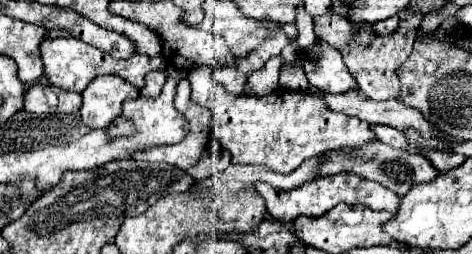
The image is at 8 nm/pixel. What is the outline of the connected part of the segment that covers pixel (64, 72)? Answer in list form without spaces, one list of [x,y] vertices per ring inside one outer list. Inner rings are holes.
[[[56,38],[56,40],[44,40],[40,46],[42,52],[42,60],[44,60],[44,76],[48,78],[48,82],[60,90],[66,92],[84,92],[84,88],[100,74],[112,74],[112,76],[120,76],[126,82],[130,82],[132,86],[136,86],[138,90],[144,88],[144,76],[150,70],[158,70],[158,56],[156,58],[148,58],[142,54],[132,54],[130,58],[112,58],[108,52],[98,50],[78,38]]]

